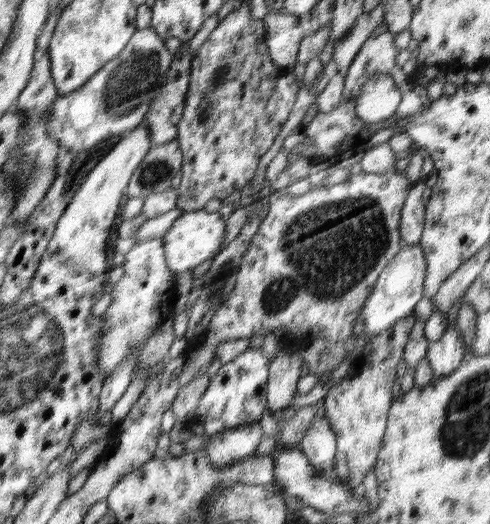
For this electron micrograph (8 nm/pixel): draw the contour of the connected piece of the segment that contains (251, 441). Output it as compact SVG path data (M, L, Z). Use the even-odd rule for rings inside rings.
M260 421L251 422L213 434L205 449L212 466L225 467L253 455L262 437L264 433Z

